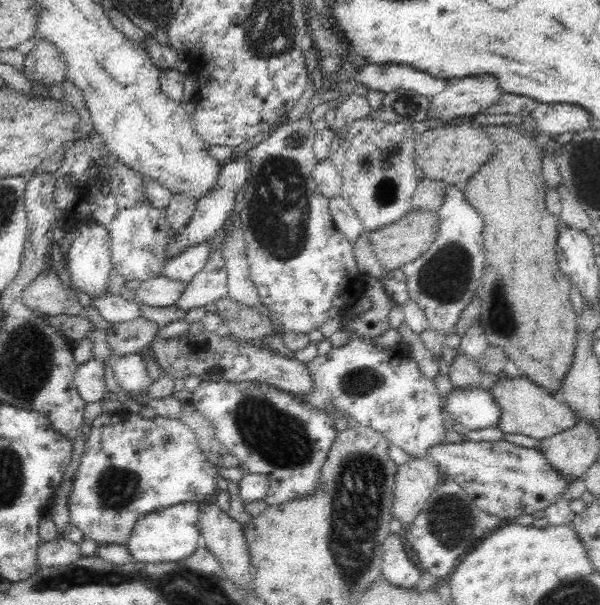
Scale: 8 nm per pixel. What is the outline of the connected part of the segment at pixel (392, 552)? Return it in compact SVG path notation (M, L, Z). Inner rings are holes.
M391 533L385 538L382 560L383 578L399 588L413 588L423 573L409 561L398 533Z

